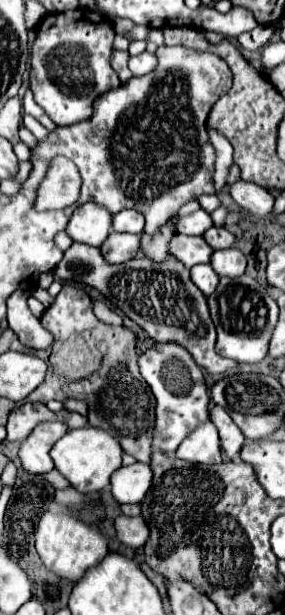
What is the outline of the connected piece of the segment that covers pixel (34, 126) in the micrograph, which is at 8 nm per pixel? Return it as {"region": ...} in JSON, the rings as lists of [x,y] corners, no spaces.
{"region":[[[24,115],[24,125],[32,131],[32,135],[34,135],[38,141],[42,141],[42,139],[48,137],[48,129],[42,127],[36,119],[32,119],[32,117],[28,117],[28,115]]]}

